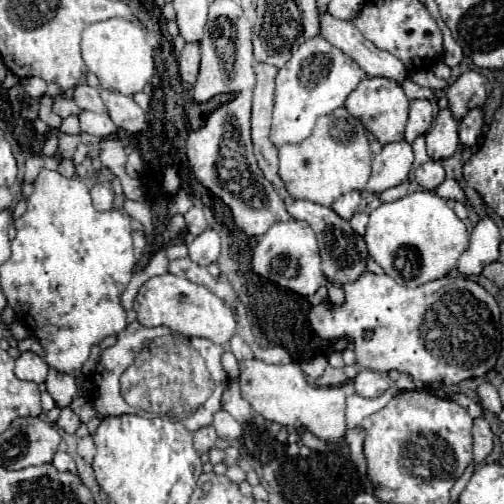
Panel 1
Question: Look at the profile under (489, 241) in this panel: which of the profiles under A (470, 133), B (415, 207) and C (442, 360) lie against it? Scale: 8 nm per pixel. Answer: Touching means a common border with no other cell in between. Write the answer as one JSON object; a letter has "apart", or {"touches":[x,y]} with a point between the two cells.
{"A":"apart","B":{"touches":[464,249]},"C":{"touches":[463,275]}}

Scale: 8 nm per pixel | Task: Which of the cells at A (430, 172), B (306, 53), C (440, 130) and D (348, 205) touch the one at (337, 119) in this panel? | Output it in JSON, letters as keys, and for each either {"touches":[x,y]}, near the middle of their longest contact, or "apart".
{"A":"apart","B":{"touches":[312,129]},"C":"apart","D":{"touches":[347,192]}}

